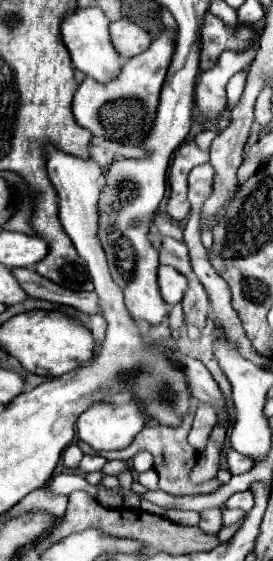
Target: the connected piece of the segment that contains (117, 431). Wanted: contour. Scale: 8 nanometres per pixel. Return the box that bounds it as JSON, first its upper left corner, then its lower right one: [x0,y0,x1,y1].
[76,402,144,450]

